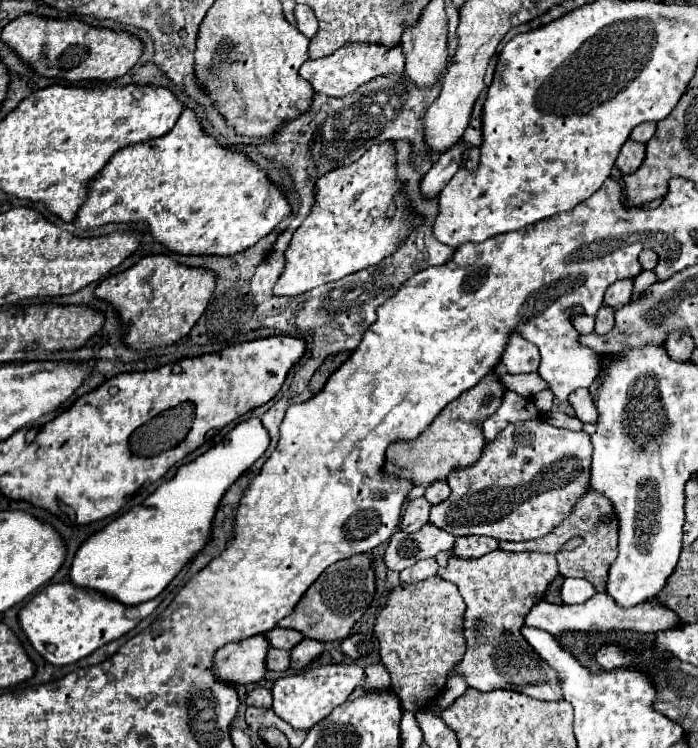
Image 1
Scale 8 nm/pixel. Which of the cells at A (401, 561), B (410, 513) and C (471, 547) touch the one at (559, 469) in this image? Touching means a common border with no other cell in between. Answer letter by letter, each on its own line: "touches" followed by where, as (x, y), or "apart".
A: touches (442, 529)
B: touches (429, 512)
C: touches (481, 535)

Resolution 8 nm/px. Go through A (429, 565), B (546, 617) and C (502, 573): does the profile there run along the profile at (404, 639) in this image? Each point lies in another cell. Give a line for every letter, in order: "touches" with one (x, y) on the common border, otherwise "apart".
A: touches (418, 581)
B: apart
C: touches (463, 617)

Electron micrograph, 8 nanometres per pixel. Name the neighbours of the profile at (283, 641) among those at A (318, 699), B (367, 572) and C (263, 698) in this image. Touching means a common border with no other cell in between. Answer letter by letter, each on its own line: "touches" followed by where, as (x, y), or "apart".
A: apart
B: touches (293, 629)
C: apart

